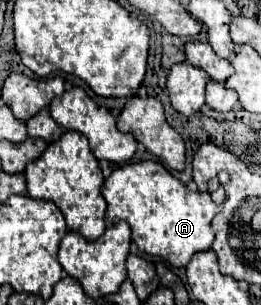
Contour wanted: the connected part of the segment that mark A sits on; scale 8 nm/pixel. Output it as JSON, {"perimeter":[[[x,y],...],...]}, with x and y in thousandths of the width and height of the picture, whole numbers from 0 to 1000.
{"perimeter":[[[494,531],[448,544],[395,603],[395,649],[410,656],[410,728],[479,721],[502,741],[502,774],[540,826],[617,839],[648,866],[716,872],[732,839],[801,820],[816,800],[808,721],[839,675],[808,656],[801,630],[724,623],[670,577],[655,577],[617,531]]]}

